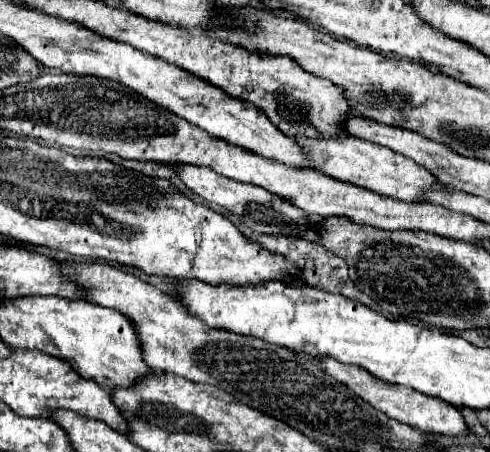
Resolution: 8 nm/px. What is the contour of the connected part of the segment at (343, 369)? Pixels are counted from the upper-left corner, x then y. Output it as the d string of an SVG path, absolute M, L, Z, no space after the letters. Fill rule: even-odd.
M323 360L323 368L327 374L331 374L337 382L345 384L351 392L355 392L359 398L363 398L375 410L385 412L389 418L393 418L401 424L407 424L421 432L447 434L447 436L465 436L469 430L461 410L447 404L445 400L435 400L433 396L423 396L421 392L411 392L411 388L395 388L395 384L379 384L379 380L375 380L373 376L367 376L367 372L363 372L363 368L347 368L347 364L339 364L337 360Z

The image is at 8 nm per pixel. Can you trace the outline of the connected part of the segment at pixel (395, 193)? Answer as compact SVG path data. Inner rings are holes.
M341 136L341 138L293 138L299 148L309 156L311 168L317 172L323 172L325 176L331 176L341 182L349 182L355 186L363 186L367 190L373 190L383 196L399 198L399 200L419 200L419 192L423 188L435 188L437 180L419 164L413 160L399 156L391 152L389 148L383 148L381 144L373 144L367 140L359 140L353 136Z

